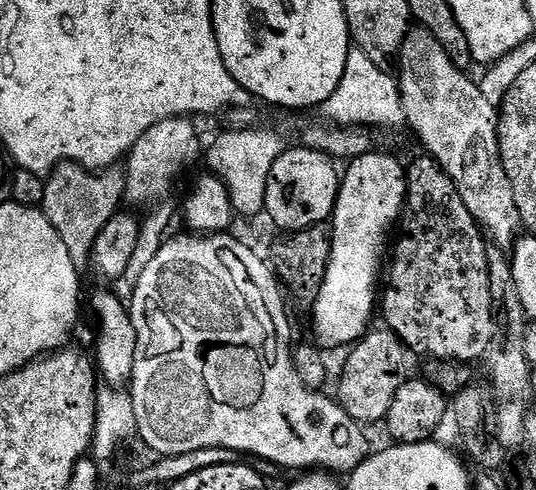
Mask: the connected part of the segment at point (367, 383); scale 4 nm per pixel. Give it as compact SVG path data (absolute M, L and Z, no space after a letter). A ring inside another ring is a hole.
M385 326L375 327L349 349L350 357L346 360L346 373L338 384L336 399L342 408L363 426L371 426L385 421L392 398L396 398L396 390L411 379L410 359L412 353L406 344ZM375 331L375 332L374 332Z

